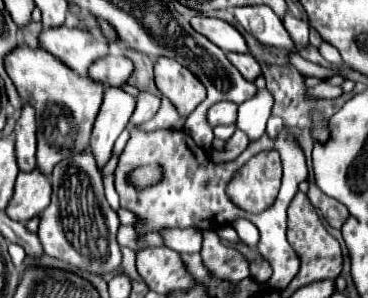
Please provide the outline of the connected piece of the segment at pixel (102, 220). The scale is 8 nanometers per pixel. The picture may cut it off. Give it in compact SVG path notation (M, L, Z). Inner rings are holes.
M91 150L71 154L71 158L59 162L59 166L53 168L51 182L51 204L41 212L37 230L45 254L101 276L113 272L121 264L121 252L115 240L119 218L105 200L101 172Z

